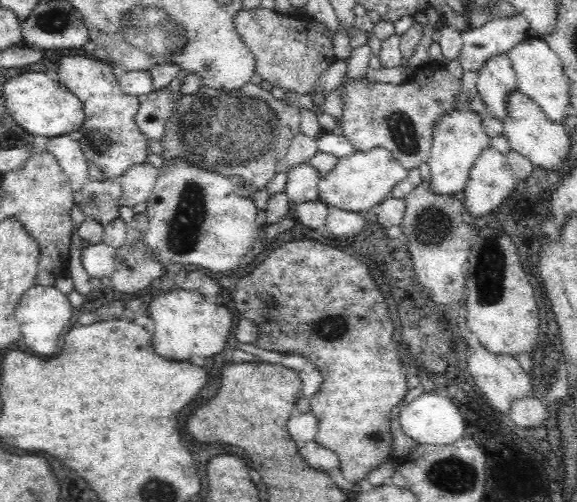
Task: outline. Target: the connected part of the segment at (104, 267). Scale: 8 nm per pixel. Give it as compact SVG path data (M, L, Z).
M103 243L89 244L82 249L81 263L86 269L89 277L110 277L114 272L116 249Z

